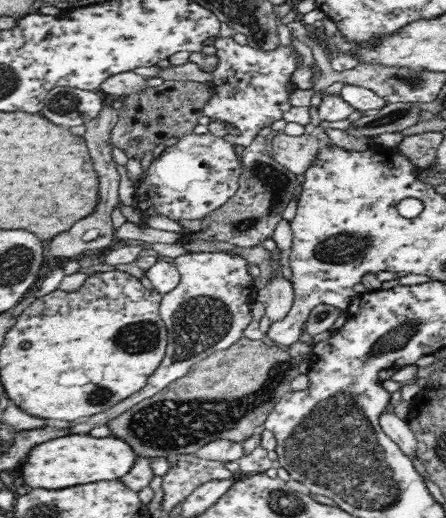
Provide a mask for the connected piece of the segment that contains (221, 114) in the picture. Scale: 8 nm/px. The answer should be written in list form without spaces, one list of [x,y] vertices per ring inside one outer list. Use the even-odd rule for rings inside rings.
[[[232,36],[217,37],[213,43],[218,66],[212,71],[213,92],[204,107],[204,115],[215,119],[209,125],[209,132],[231,145],[246,148],[258,136],[259,130],[270,127],[281,119],[283,111],[291,109],[289,93],[297,89],[291,82],[291,73],[295,71],[295,53],[282,45],[271,51],[263,51],[249,44],[239,45]],[[224,124],[229,124],[239,134],[231,134]]]

